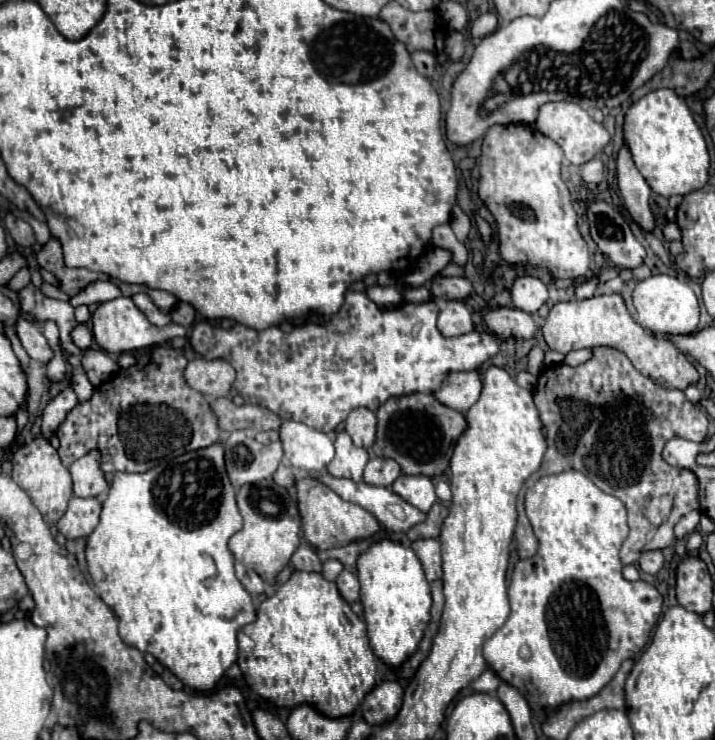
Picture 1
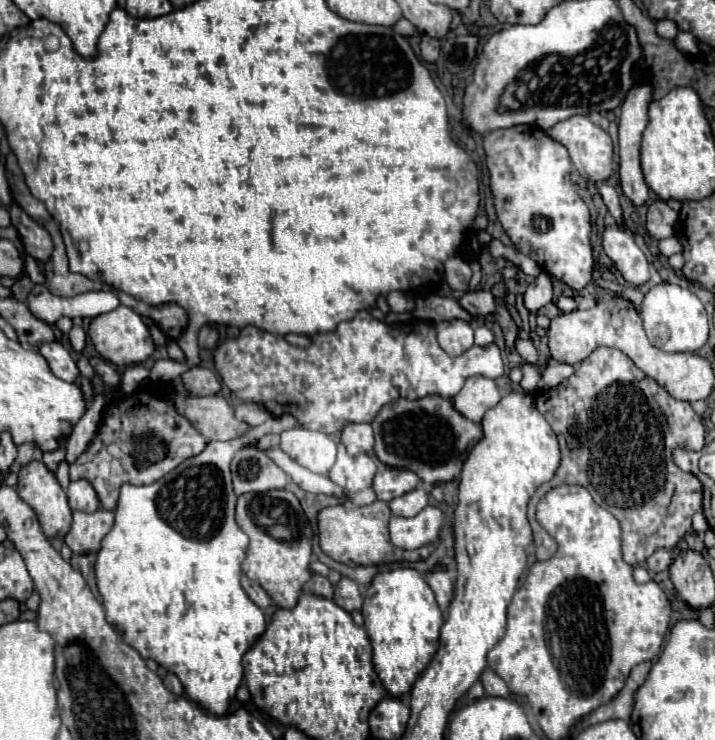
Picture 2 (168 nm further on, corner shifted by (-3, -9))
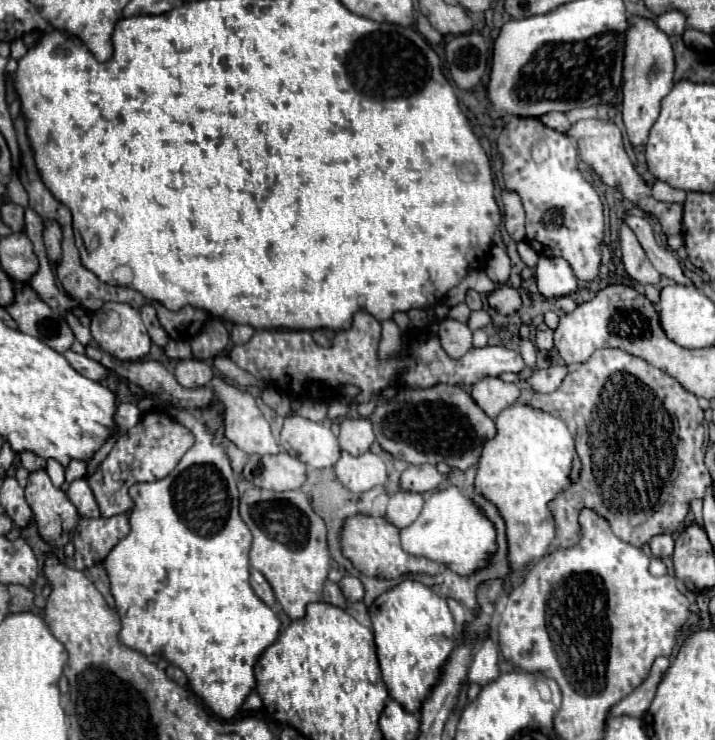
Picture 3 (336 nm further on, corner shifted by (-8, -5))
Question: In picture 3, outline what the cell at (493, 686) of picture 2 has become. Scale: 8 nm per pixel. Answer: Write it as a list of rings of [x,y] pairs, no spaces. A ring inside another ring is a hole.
[[[484,637],[482,643],[478,645],[478,649],[474,651],[468,681],[478,683],[478,685],[486,685],[486,683],[494,681],[498,675],[500,675],[500,671],[498,671],[498,649],[490,637]]]

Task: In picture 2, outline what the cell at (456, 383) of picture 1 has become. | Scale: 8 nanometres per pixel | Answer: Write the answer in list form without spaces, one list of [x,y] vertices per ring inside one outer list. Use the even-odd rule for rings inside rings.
[[[477,375],[477,377],[469,377],[465,381],[463,389],[451,399],[451,403],[463,417],[479,423],[483,419],[485,411],[495,407],[499,403],[499,399],[501,399],[501,395],[499,395],[495,381]]]

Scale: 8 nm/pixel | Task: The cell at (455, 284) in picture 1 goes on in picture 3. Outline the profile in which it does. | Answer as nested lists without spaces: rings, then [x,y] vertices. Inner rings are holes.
[[[502,285],[496,291],[492,291],[488,297],[488,303],[494,311],[498,311],[502,315],[512,315],[522,307],[520,293],[508,285]]]

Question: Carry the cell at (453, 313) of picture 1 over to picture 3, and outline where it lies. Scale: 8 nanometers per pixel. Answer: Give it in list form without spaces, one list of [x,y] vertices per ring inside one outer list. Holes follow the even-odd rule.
[[[446,319],[440,323],[438,331],[440,345],[448,353],[448,357],[458,359],[466,355],[466,351],[472,347],[472,331],[468,325],[456,321],[456,319]]]

